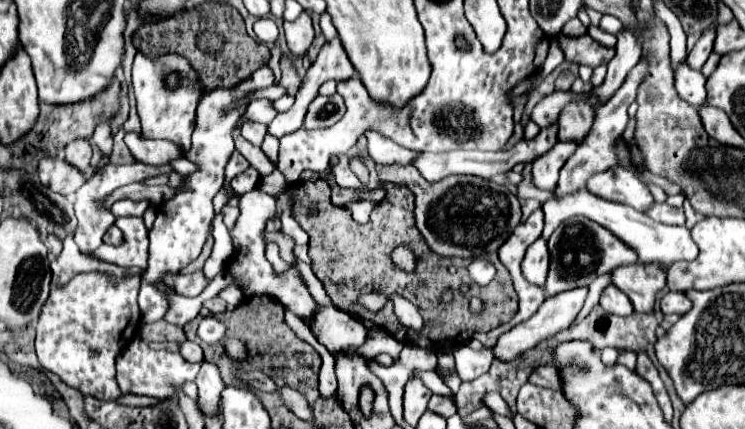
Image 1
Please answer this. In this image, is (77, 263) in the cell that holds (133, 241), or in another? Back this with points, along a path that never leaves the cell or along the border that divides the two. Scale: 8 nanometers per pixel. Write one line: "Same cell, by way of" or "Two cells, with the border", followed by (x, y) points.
Two cells, with the border (90, 256), (94, 257), (94, 259), (115, 263), (116, 265), (122, 267), (130, 268), (136, 266), (143, 269)

